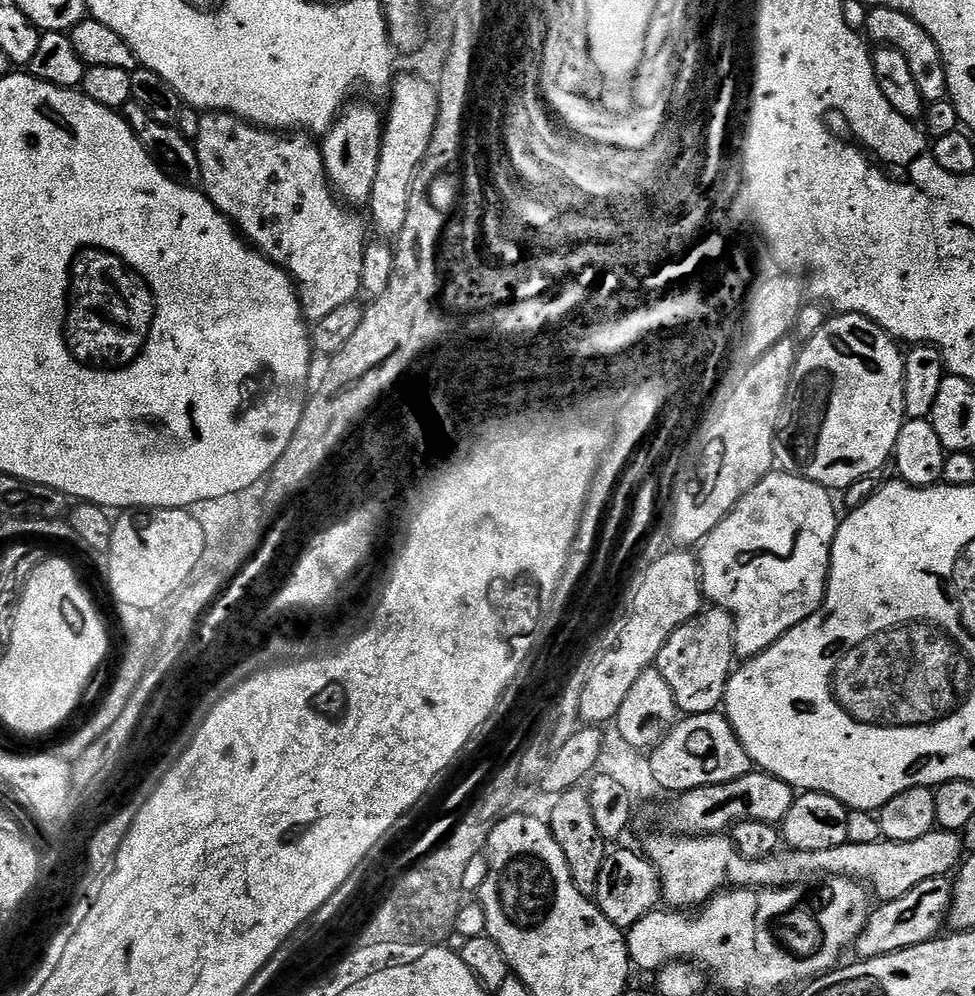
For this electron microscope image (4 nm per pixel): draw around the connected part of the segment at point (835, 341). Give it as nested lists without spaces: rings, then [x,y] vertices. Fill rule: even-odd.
[[[836,314],[833,317],[833,320],[832,317],[825,319],[821,328],[809,340],[803,341],[802,347],[799,349],[796,364],[792,367],[792,377],[784,395],[784,408],[780,411],[779,423],[782,427],[779,429],[778,435],[772,439],[772,459],[775,467],[781,472],[789,472],[795,476],[801,476],[810,482],[821,484],[829,490],[835,490],[835,488],[843,490],[849,488],[854,482],[858,482],[858,478],[866,478],[879,473],[879,468],[887,460],[889,463],[890,457],[896,449],[896,439],[900,433],[902,423],[900,403],[904,387],[904,358],[901,349],[896,349],[898,347],[897,341],[881,330],[868,317],[855,314]]]

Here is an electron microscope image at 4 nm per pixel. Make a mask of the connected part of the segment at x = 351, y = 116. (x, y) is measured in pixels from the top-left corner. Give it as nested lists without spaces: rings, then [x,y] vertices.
[[[345,103],[339,116],[323,133],[324,144],[319,145],[320,157],[324,160],[324,174],[332,195],[341,204],[352,210],[360,210],[369,203],[374,178],[378,171],[382,118],[371,112],[364,104]]]

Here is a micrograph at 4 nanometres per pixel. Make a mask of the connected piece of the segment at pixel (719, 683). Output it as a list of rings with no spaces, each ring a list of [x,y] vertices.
[[[713,607],[688,620],[662,646],[654,665],[666,680],[672,700],[684,716],[716,712],[721,707],[724,687],[733,671],[732,620],[727,612]]]

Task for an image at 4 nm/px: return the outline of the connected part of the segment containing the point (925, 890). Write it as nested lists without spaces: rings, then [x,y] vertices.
[[[939,876],[938,878],[926,878],[926,882],[918,882],[918,886],[914,886],[914,890],[910,890],[906,894],[902,894],[902,898],[894,898],[893,900],[881,903],[880,908],[873,907],[868,917],[868,923],[865,924],[860,936],[856,939],[854,952],[860,960],[869,960],[870,958],[878,958],[885,956],[891,952],[897,952],[903,948],[912,948],[916,944],[925,944],[928,940],[933,939],[937,935],[936,932],[946,924],[948,907],[952,904],[952,886],[948,876]]]

